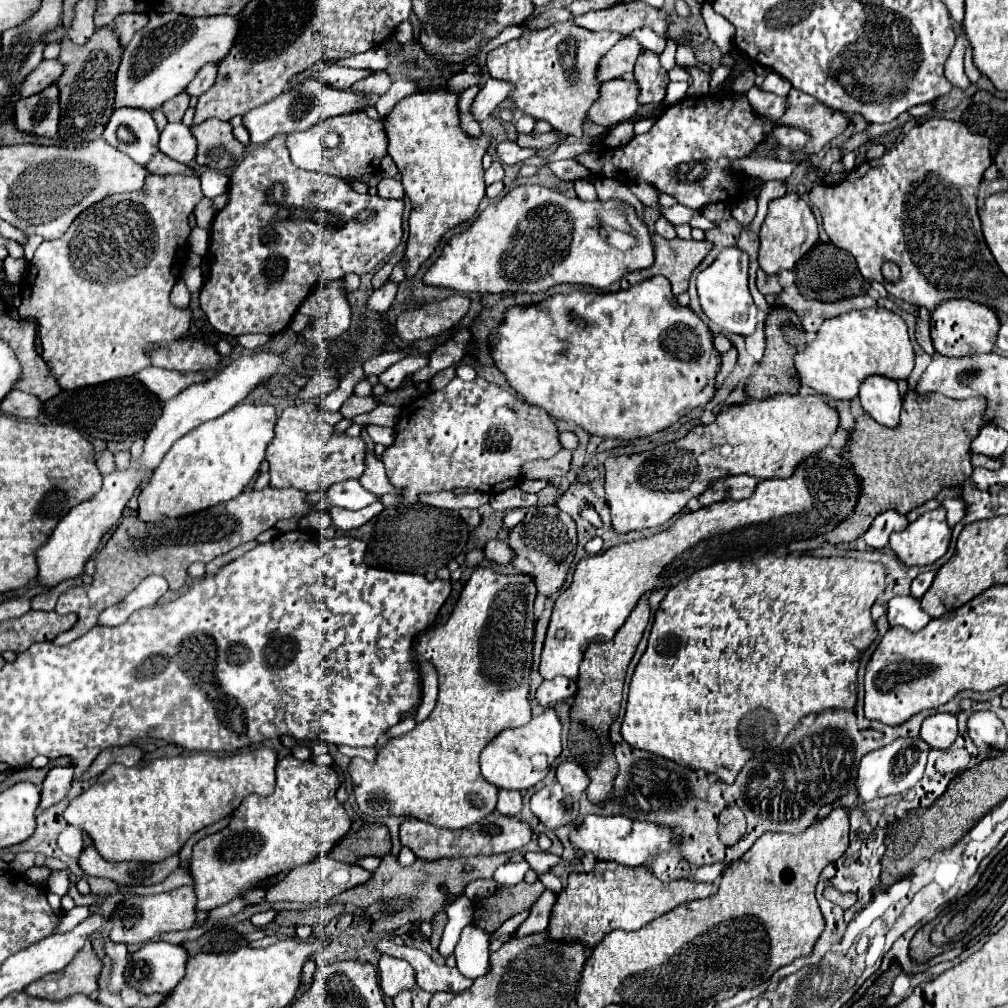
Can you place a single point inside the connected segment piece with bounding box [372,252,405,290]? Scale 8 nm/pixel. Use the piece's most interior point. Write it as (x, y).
(381, 275)

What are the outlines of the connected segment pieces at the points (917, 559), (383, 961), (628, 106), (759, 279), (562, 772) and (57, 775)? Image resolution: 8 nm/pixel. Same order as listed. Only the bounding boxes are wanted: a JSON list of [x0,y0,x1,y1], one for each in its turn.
[[890,506,950,566],[378,956,416,998],[590,78,638,130],[756,270,782,294],[556,760,590,796],[40,766,74,810]]

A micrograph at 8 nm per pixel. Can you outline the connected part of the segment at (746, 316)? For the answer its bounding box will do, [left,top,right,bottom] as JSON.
[698,246,756,336]

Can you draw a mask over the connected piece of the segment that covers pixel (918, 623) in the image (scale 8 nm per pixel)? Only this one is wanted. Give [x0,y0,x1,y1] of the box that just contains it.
[888,596,930,632]

